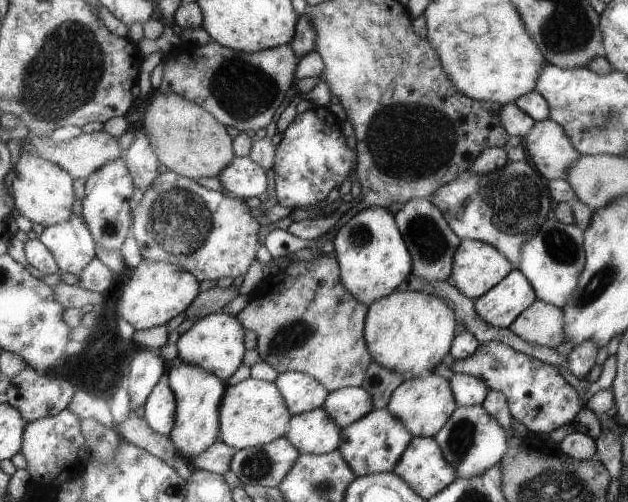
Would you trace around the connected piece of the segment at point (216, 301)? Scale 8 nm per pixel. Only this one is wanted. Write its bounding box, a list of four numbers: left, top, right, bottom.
[187,285,238,322]

